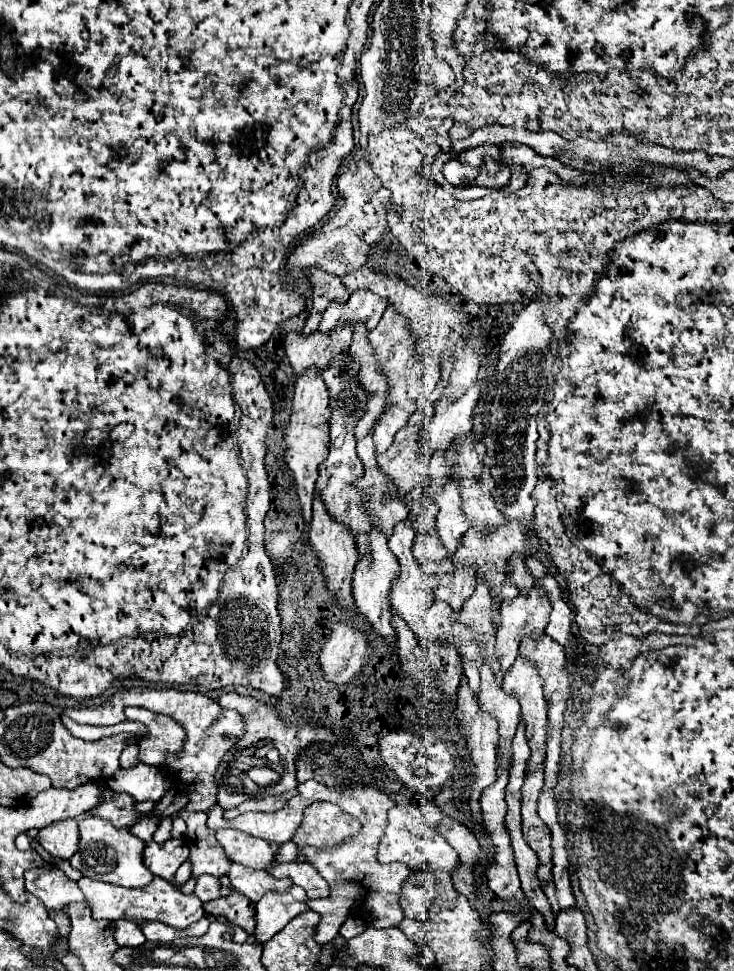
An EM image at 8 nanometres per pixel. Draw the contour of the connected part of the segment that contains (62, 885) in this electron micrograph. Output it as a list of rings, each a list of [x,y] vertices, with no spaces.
[[[34,867],[34,869],[28,869],[24,875],[26,875],[26,889],[44,903],[48,915],[58,925],[60,943],[56,945],[56,953],[64,955],[66,949],[68,949],[66,935],[70,931],[70,927],[68,927],[70,921],[68,921],[68,915],[60,909],[66,903],[82,901],[84,893],[80,891],[80,887],[76,887],[76,881],[70,881],[66,877],[66,873],[60,871],[60,869]]]

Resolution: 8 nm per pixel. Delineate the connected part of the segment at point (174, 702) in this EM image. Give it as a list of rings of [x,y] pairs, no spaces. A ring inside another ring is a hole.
[[[130,687],[120,689],[114,695],[110,695],[108,701],[94,707],[72,707],[64,709],[64,713],[74,719],[76,723],[86,725],[116,725],[124,721],[124,707],[136,705],[146,707],[150,711],[162,711],[166,715],[172,715],[184,729],[186,729],[186,743],[180,755],[168,755],[168,771],[172,775],[178,787],[178,791],[184,791],[190,801],[184,807],[186,811],[208,811],[208,807],[216,805],[218,787],[221,783],[216,780],[216,769],[220,765],[223,756],[229,751],[244,735],[244,717],[238,711],[222,709],[214,699],[194,693],[194,691],[178,691],[178,689],[148,689],[148,687]]]

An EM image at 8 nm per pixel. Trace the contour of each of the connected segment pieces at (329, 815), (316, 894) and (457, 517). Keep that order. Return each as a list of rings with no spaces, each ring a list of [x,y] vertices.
[[[312,803],[304,809],[304,819],[296,829],[294,843],[298,847],[336,847],[344,839],[352,839],[360,831],[360,821],[334,803]]]
[[[272,863],[270,867],[266,867],[266,871],[272,873],[276,879],[290,877],[294,885],[300,885],[308,893],[308,899],[324,899],[330,895],[328,883],[322,879],[318,869],[310,863],[288,863],[288,865],[282,863],[276,867]]]
[[[452,479],[442,491],[440,513],[436,515],[436,529],[450,555],[460,545],[462,535],[470,529],[470,521],[462,511],[462,497],[458,493],[456,479]]]

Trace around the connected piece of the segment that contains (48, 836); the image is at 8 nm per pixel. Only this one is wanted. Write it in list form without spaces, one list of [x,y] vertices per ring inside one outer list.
[[[64,819],[60,823],[46,825],[38,831],[38,841],[42,849],[52,853],[54,857],[70,859],[76,853],[78,841],[80,841],[80,831],[76,819]]]

